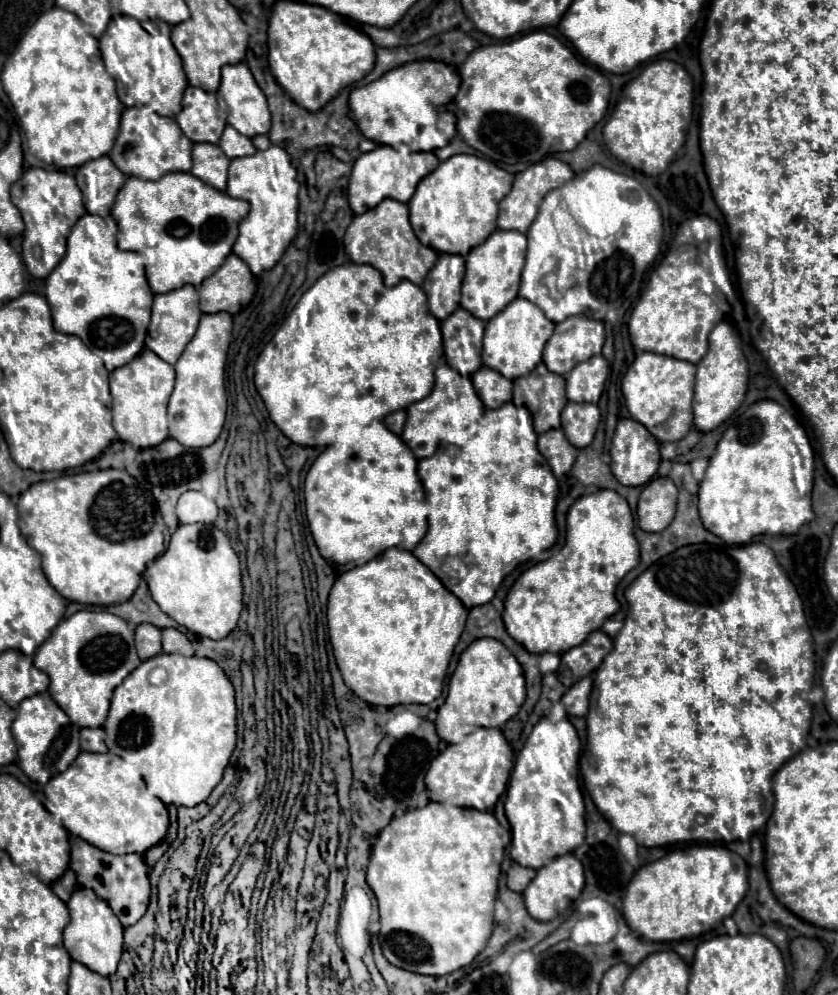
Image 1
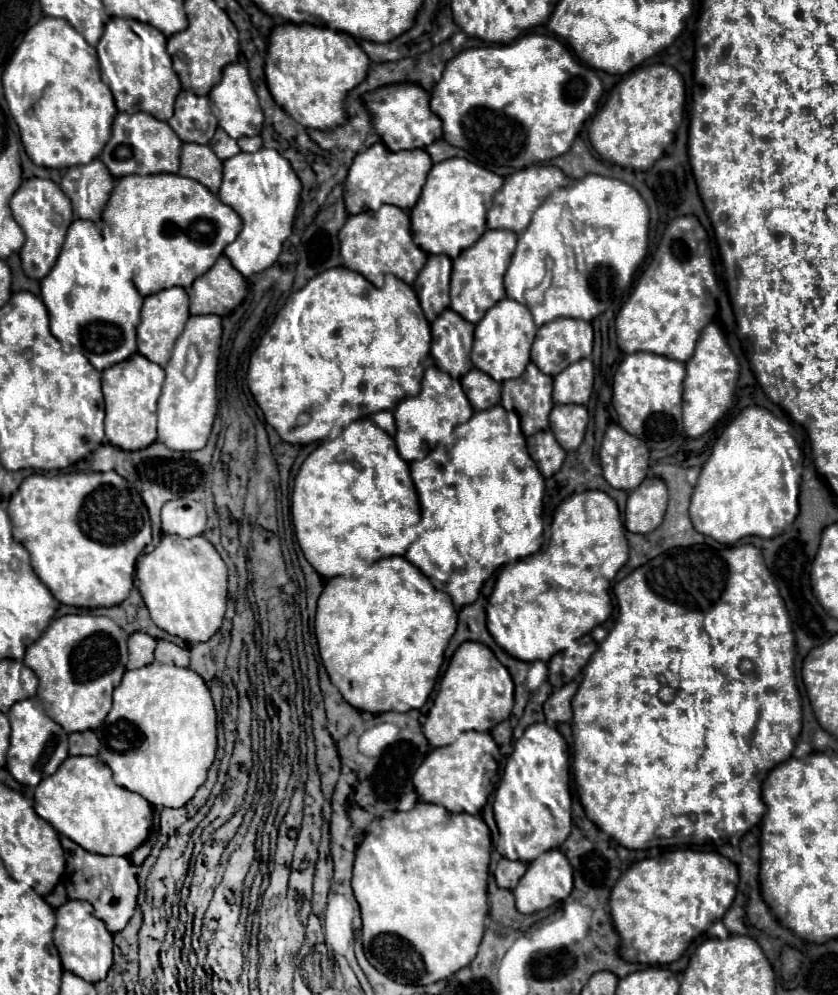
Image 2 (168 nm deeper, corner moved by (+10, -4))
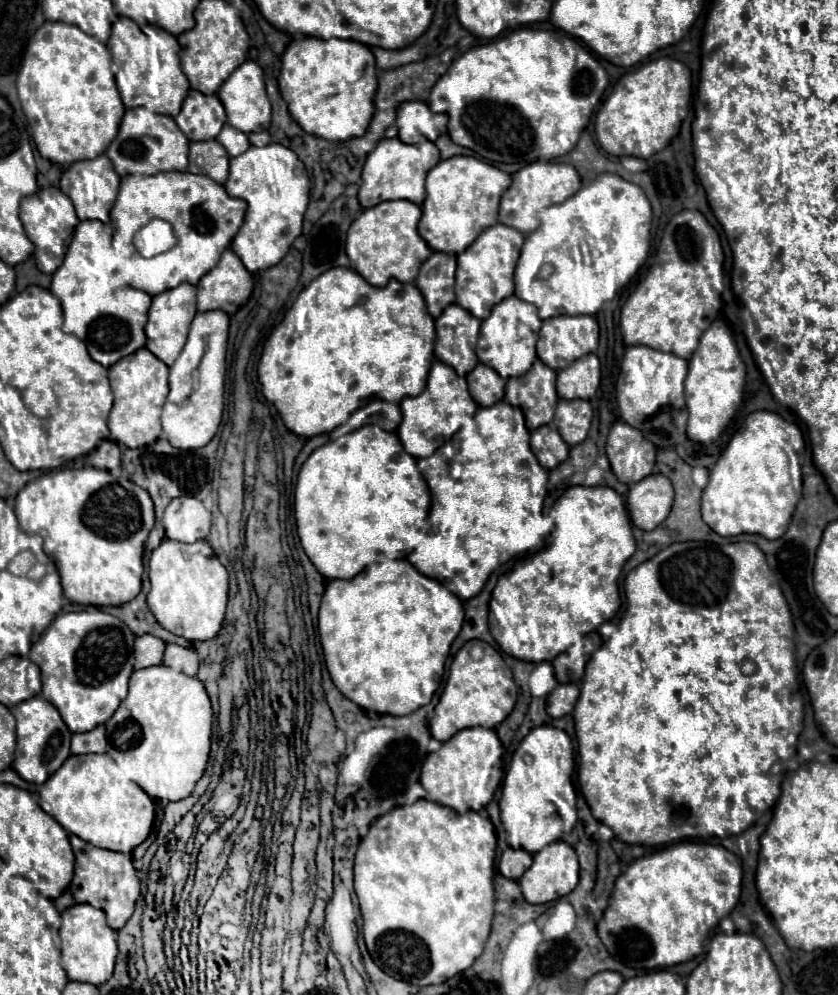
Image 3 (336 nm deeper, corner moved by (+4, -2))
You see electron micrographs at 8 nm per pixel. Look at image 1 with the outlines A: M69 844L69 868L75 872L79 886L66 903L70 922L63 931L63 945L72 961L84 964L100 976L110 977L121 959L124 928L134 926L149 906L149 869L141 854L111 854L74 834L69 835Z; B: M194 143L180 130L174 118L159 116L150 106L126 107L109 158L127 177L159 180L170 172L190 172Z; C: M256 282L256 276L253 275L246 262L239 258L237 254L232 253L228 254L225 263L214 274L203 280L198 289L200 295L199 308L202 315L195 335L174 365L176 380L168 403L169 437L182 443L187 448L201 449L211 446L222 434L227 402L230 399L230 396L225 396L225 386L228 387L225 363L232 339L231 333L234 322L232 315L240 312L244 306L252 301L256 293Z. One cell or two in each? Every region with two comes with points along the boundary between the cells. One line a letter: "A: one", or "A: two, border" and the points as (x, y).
A: two, border (79, 886), (89, 887), (108, 905), (124, 927)
B: one
C: two, border (202, 313), (226, 311), (231, 315)

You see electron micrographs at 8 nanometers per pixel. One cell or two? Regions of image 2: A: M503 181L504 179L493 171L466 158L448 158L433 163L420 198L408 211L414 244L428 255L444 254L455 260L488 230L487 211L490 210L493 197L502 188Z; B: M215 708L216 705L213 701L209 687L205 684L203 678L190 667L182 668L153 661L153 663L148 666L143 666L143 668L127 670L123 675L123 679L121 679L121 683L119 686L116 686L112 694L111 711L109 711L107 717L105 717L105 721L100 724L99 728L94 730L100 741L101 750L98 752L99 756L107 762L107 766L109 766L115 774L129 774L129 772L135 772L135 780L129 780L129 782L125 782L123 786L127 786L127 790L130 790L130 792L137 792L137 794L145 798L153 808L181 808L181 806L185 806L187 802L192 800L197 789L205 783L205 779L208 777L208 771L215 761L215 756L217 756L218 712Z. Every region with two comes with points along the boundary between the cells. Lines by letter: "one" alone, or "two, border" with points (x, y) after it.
A: one
B: one

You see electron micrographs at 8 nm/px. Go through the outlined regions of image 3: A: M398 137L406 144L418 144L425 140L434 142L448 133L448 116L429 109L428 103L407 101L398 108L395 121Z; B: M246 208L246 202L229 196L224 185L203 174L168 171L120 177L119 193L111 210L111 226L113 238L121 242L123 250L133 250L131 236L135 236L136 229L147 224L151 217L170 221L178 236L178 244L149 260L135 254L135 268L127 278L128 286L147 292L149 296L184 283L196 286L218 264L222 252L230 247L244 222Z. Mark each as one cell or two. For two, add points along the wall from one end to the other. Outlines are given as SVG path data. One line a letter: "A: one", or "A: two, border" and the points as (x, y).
A: one
B: one

